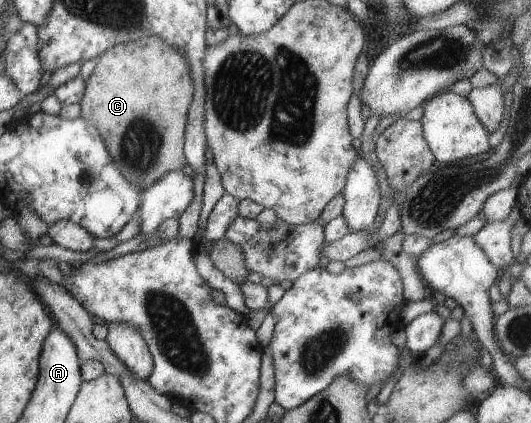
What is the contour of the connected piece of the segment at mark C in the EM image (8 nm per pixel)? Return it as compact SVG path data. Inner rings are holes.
M141 37L138 41L129 41L123 44L119 43L108 48L105 52L102 52L98 61L94 64L91 74L85 80L84 93L78 102L80 106L79 117L97 129L99 136L103 139L103 144L107 149L108 156L117 164L116 169L130 181L131 184L136 185L139 192L151 186L155 181L158 181L166 172L179 170L186 164L182 148L187 109L193 94L193 85L188 76L188 72L189 67L186 60L166 42L163 42L157 37Z

